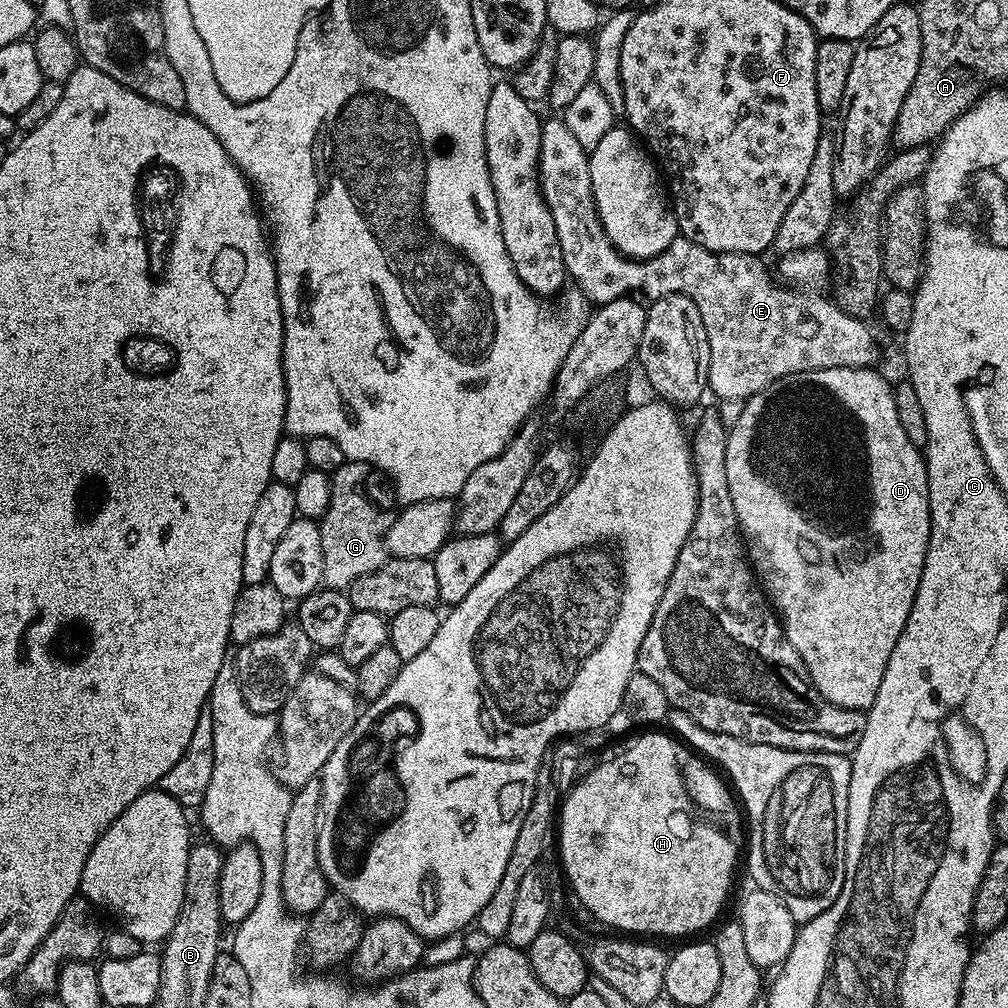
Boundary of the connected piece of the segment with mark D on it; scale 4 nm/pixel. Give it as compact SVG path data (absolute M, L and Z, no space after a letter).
M870 367L819 368L813 372L800 372L800 412L770 416L762 410L763 401L750 400L741 409L736 425L728 428L726 442L726 482L730 482L730 498L734 501L734 514L740 523L746 555L764 595L778 615L787 640L802 658L815 688L832 704L863 712L871 708L874 698L878 698L878 686L882 686L882 674L886 674L890 650L894 650L894 642L898 642L906 618L910 618L910 606L922 578L922 566L926 562L928 539L932 533L925 453L906 438L906 430L902 430L902 422L898 422L898 409L894 406L893 385L876 371L875 367Z

